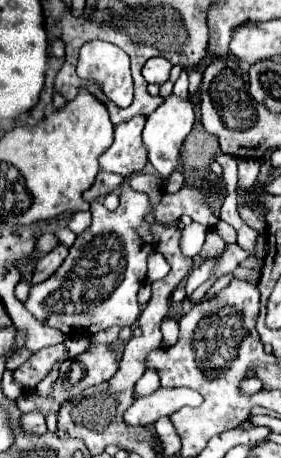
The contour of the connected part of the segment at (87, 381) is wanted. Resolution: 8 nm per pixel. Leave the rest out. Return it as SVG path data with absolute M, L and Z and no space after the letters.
M89 342L87 350L83 354L79 354L79 356L75 356L75 358L71 358L71 360L67 360L67 362L61 364L61 368L59 368L59 380L55 384L53 398L45 400L45 398L35 398L35 394L23 394L17 400L19 410L25 412L25 414L33 412L33 410L41 412L41 414L45 414L45 412L57 412L65 400L75 398L81 390L85 390L85 388L89 388L93 384L101 384L101 382L109 380L117 372L117 368L119 368L119 354L117 354L117 350L111 344Z

